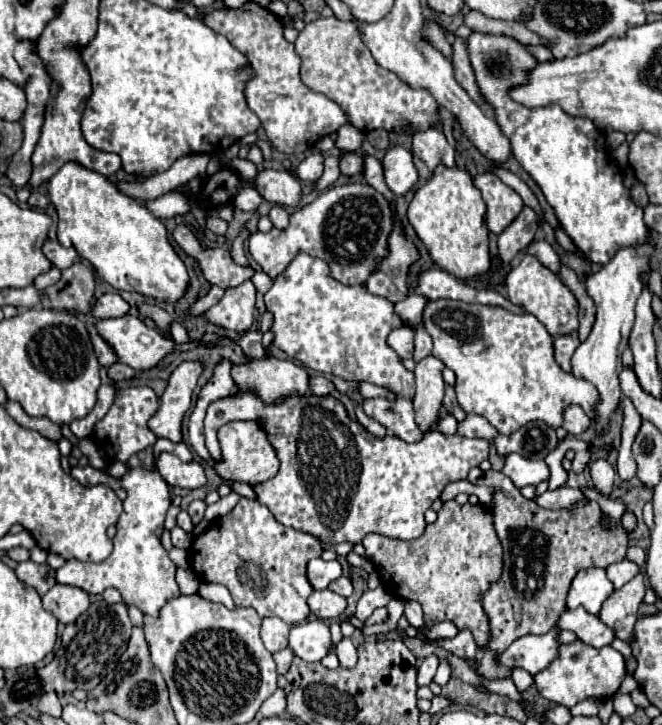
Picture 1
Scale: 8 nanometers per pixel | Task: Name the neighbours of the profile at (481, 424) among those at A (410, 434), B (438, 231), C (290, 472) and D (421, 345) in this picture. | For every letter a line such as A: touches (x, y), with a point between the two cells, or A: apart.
A: apart
B: apart
C: touches (473, 437)
D: apart

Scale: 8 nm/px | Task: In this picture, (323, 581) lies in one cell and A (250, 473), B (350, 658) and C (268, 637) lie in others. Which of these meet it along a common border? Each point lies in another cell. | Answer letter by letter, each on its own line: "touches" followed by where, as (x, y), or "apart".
A: apart
B: apart
C: apart

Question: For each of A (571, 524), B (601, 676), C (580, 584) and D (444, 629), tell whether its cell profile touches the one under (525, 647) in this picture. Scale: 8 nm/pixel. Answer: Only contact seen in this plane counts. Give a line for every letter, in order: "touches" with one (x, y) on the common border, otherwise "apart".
A: touches (517, 639)
B: touches (550, 662)
C: apart
D: apart

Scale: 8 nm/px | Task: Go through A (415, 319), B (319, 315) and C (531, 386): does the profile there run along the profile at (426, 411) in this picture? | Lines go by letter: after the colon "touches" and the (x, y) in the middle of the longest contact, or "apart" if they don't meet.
A: apart
B: touches (414, 385)
C: touches (439, 359)

